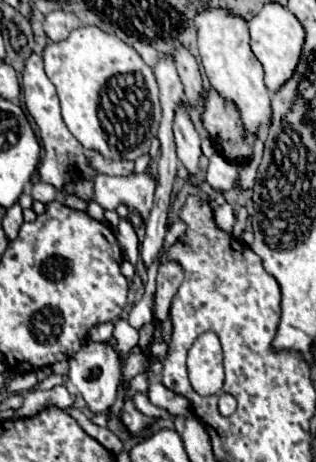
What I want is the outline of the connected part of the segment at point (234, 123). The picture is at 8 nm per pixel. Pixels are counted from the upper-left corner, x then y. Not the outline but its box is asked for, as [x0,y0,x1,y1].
[203,89,255,163]

